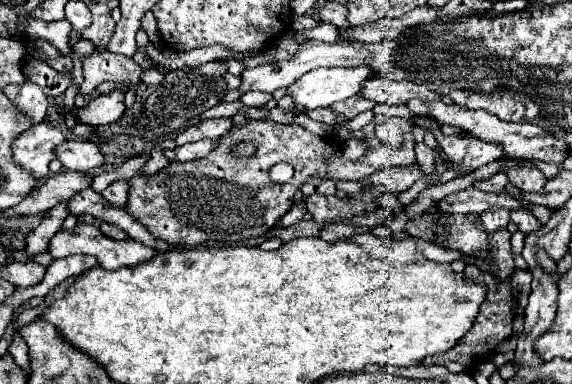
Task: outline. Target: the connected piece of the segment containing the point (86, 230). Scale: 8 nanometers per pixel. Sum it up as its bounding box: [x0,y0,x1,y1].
[49,224,157,270]

